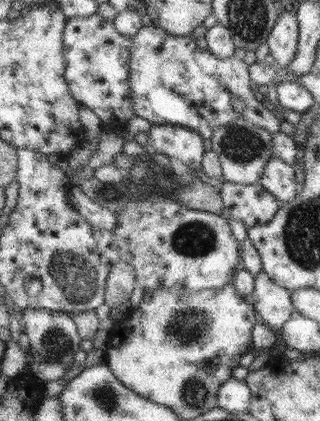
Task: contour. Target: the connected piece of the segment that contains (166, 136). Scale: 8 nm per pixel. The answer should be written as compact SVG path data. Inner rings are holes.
M152 124L148 131L147 147L153 153L180 160L194 171L202 169L206 154L201 135L181 125Z

